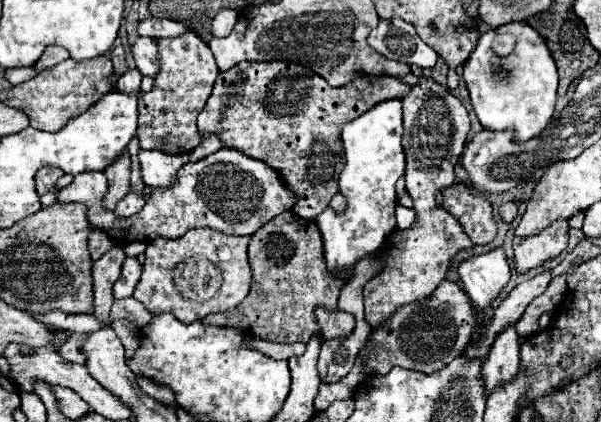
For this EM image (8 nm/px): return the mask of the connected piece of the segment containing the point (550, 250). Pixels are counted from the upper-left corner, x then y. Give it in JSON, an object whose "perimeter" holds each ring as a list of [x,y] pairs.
{"perimeter":[[[553,221],[541,233],[533,237],[517,237],[513,239],[515,261],[519,271],[527,271],[531,267],[541,265],[543,261],[557,257],[567,247],[569,239],[569,223],[567,221]]]}

